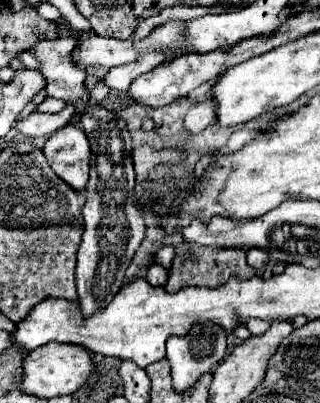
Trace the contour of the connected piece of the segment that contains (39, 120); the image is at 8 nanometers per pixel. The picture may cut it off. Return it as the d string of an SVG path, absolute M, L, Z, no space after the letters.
M67 104L57 114L33 112L29 118L17 122L17 126L19 126L21 134L25 134L25 136L51 136L55 130L59 130L61 126L65 126L71 116L73 116L73 106Z

